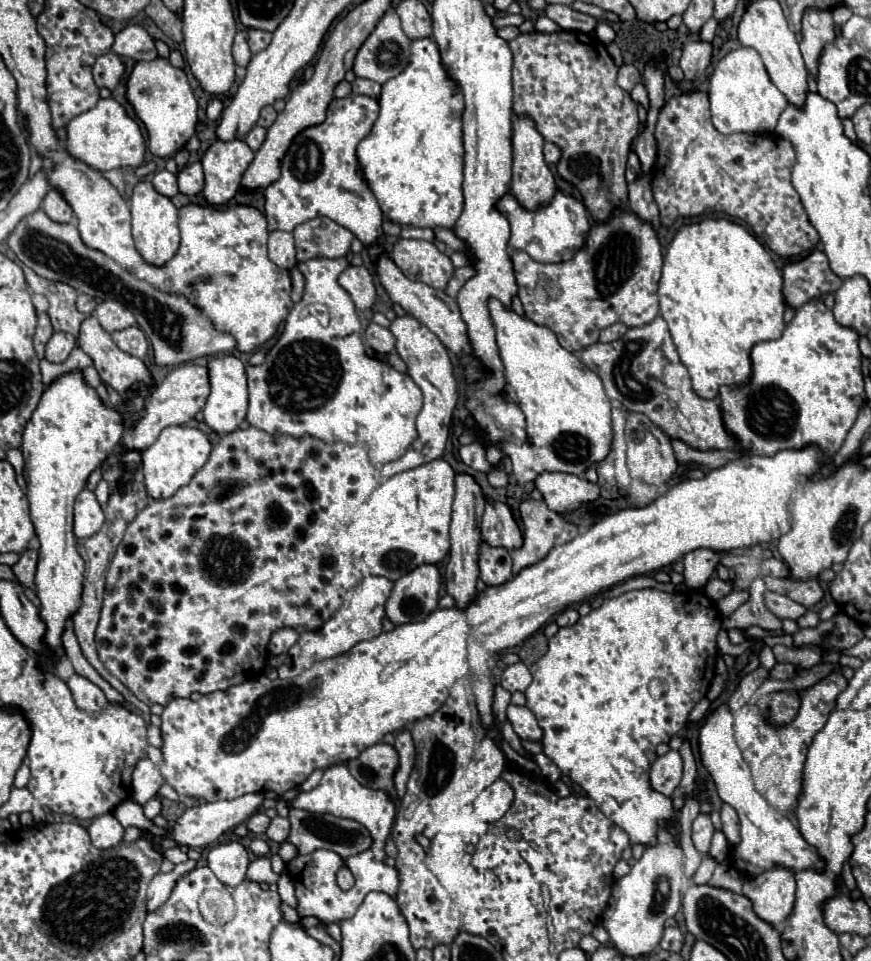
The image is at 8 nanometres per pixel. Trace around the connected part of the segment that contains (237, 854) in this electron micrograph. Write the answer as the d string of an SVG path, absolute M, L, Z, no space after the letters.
M228 842L214 846L208 852L208 866L216 874L216 878L228 886L238 886L250 864L248 850L242 842Z

